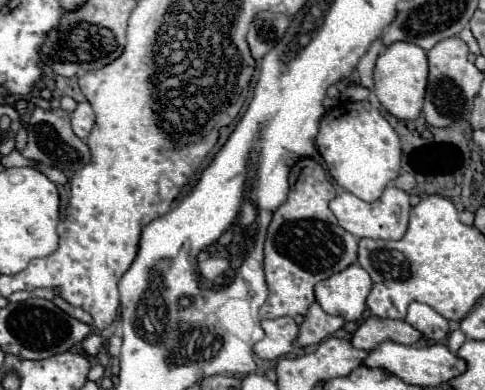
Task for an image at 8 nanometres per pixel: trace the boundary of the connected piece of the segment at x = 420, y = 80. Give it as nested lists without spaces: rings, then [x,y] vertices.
[[[395,42],[379,54],[373,70],[375,96],[381,106],[399,120],[415,120],[421,114],[425,88],[427,88],[427,56],[425,50],[411,42]]]

